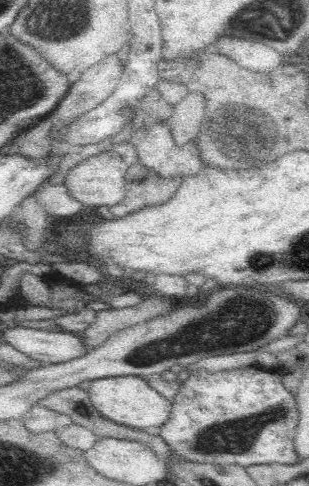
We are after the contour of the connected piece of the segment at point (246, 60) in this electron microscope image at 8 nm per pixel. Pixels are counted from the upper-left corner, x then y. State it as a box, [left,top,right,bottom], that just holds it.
[214,37,286,73]

